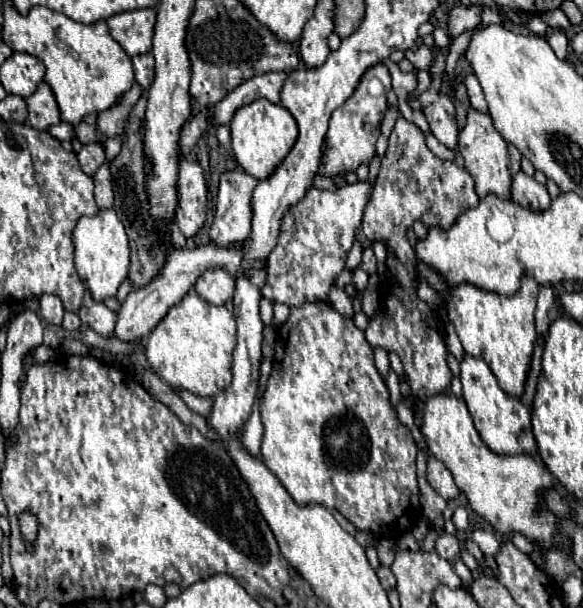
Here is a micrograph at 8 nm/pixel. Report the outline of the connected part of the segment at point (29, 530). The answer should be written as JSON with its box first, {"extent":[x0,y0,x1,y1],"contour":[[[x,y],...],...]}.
{"extent":[21,513,37,545],"contour":[[[21,513],[21,533],[27,539],[27,543],[33,545],[37,537],[37,517],[33,517],[31,513]]]}

